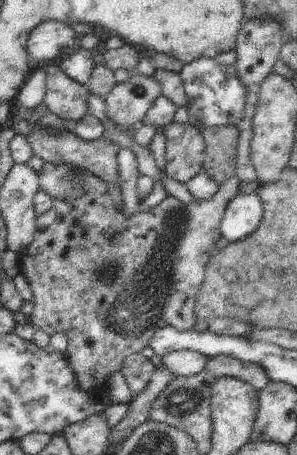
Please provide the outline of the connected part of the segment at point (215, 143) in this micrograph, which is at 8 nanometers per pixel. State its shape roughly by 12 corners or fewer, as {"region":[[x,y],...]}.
{"region":[[240,131],[201,133],[203,170],[221,185],[235,174]]}

